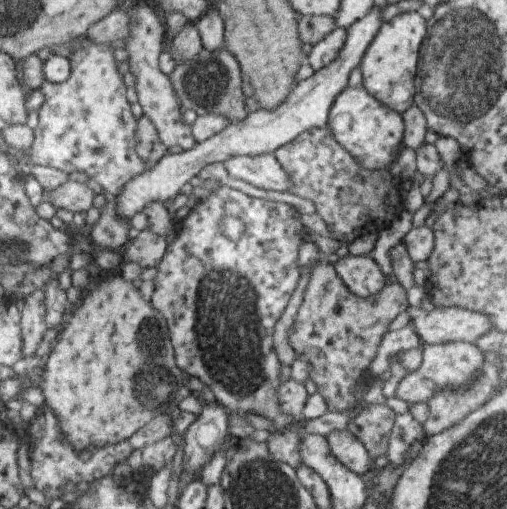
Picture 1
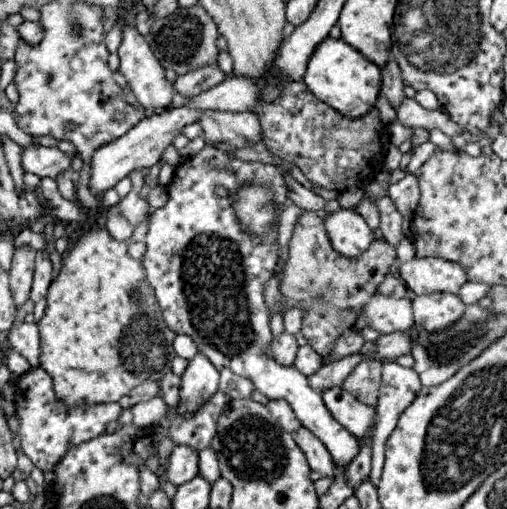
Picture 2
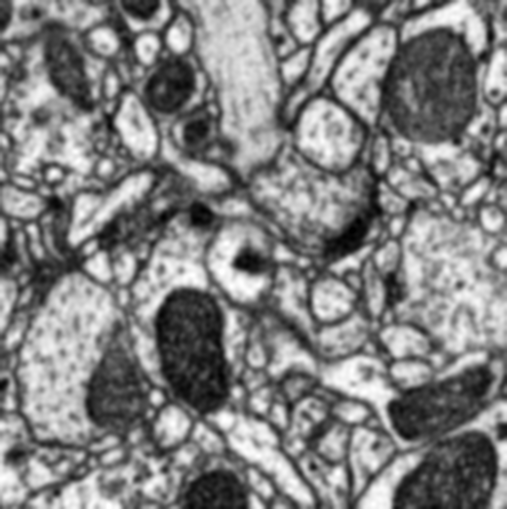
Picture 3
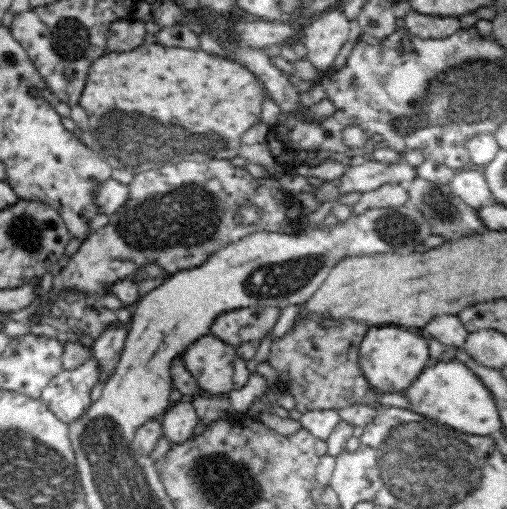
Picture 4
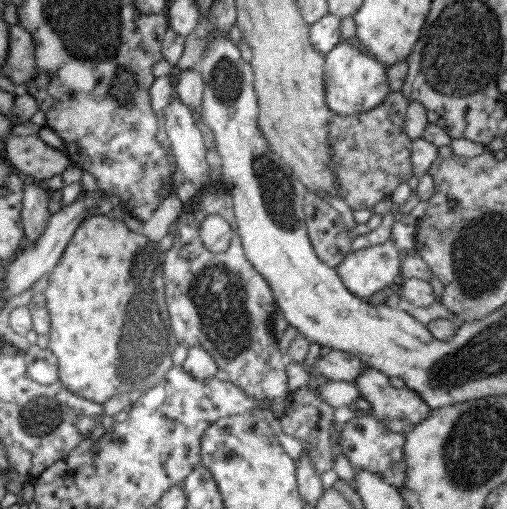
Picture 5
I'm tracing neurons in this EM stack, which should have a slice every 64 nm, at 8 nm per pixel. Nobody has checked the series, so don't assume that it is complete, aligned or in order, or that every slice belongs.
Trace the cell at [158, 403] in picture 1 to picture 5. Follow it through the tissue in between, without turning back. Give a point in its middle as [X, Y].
[110, 328]

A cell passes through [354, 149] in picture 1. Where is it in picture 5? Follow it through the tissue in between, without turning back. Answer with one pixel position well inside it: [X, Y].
[355, 83]

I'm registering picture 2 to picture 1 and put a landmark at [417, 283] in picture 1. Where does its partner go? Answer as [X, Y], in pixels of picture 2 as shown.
[404, 235]

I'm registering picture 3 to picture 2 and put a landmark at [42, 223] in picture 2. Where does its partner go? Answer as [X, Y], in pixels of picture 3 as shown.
[25, 267]

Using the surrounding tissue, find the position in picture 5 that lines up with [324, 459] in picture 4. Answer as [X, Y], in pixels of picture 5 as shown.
[459, 151]

